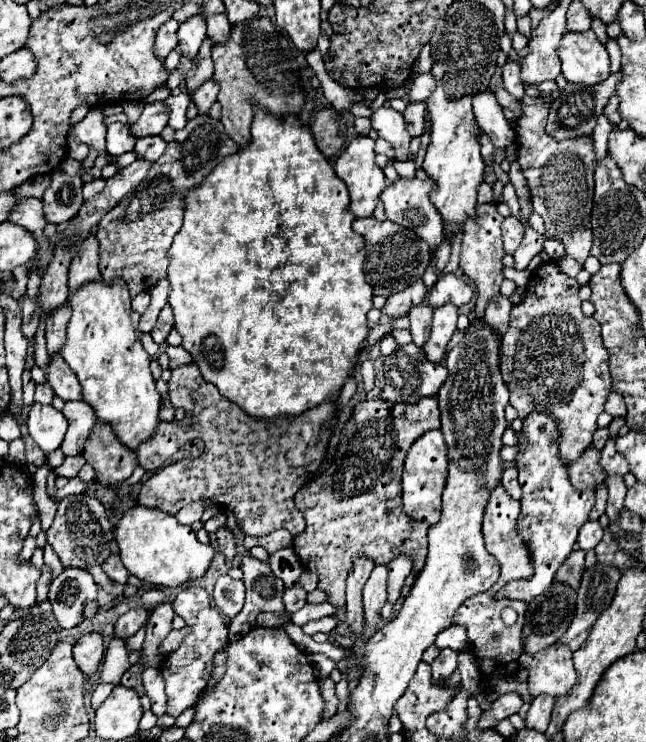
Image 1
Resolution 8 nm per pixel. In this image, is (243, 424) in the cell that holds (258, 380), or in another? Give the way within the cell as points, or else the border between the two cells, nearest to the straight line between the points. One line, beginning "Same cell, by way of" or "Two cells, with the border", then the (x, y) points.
Two cells, with the border (202, 376), (205, 381), (211, 382), (223, 397), (236, 403), (251, 417), (272, 419), (282, 416), (299, 416), (306, 411)

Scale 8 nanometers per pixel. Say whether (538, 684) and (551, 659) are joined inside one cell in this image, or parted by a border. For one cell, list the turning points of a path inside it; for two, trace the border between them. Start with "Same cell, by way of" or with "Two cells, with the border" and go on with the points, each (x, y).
Same cell, by way of (540, 669)

